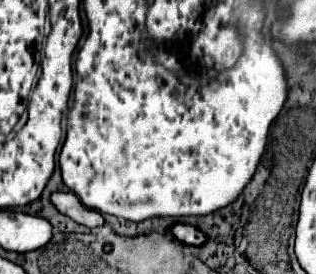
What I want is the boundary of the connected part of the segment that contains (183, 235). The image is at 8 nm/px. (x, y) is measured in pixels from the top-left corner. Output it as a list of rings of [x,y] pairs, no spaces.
[[[177,223],[177,225],[173,227],[173,235],[175,235],[181,243],[185,243],[185,245],[195,245],[195,247],[199,247],[199,245],[203,245],[203,243],[207,241],[207,235],[205,235],[203,231],[199,231],[199,229],[191,227],[191,225],[181,225],[181,223]]]

